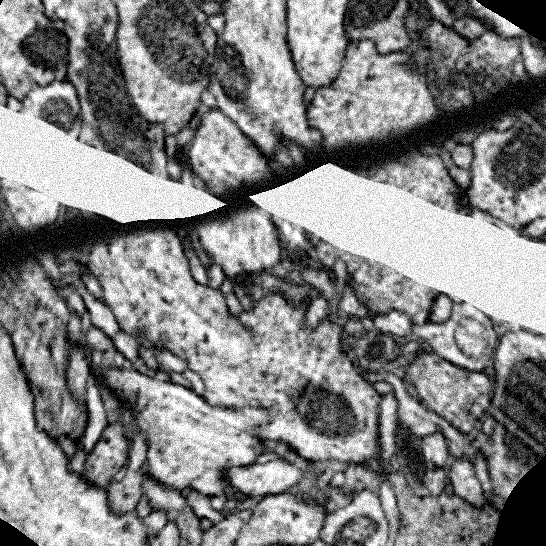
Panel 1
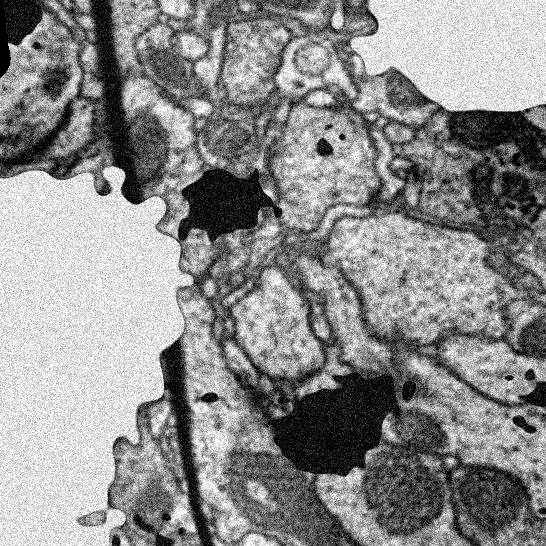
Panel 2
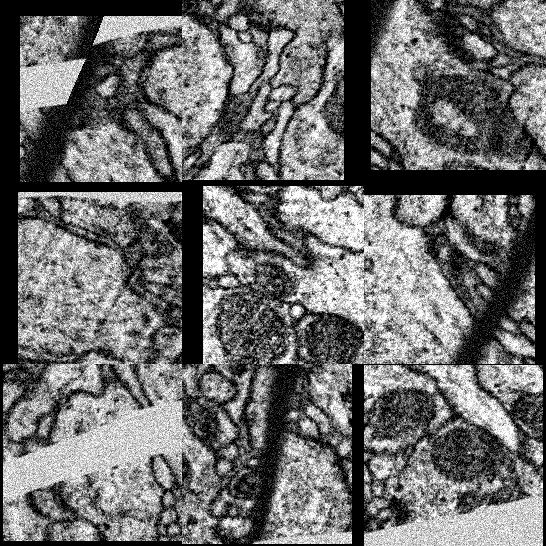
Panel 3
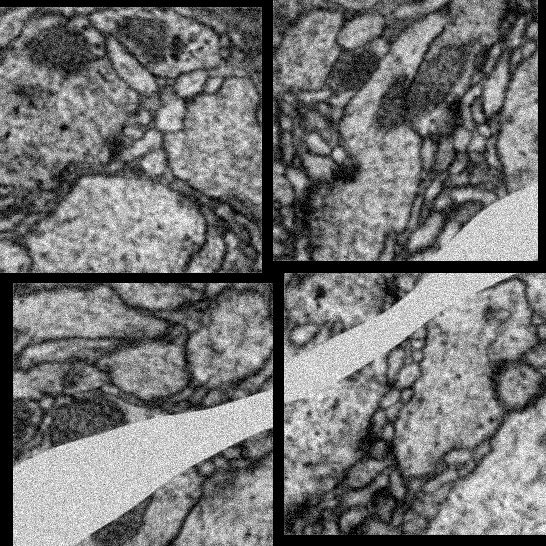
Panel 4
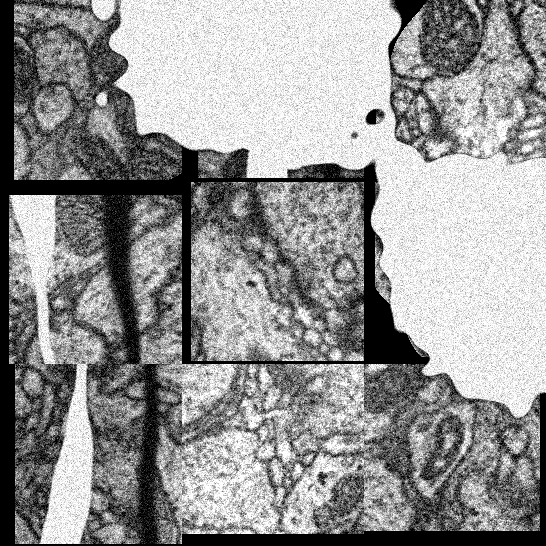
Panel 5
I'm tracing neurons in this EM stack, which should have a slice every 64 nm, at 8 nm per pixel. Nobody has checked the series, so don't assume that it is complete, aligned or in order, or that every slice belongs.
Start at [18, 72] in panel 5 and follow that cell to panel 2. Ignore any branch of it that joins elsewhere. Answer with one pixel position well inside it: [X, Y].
[173, 74]

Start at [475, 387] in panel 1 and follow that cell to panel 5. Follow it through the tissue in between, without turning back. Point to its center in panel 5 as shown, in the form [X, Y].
[60, 57]

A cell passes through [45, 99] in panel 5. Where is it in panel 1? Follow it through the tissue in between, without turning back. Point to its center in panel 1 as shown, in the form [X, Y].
[434, 451]

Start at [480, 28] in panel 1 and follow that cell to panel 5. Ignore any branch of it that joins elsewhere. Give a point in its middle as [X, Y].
[514, 440]

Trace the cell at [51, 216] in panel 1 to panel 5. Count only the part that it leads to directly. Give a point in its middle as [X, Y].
[437, 36]

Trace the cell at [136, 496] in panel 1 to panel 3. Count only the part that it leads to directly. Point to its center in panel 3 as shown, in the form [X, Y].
[46, 502]

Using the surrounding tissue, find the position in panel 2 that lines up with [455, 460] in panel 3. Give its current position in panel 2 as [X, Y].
[473, 126]

